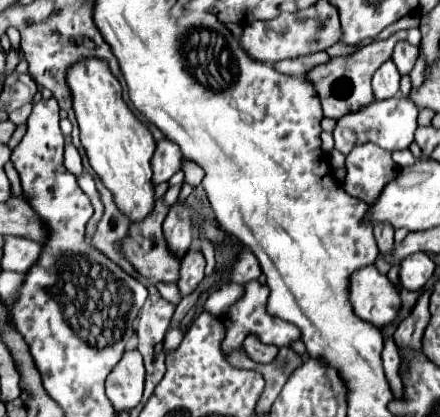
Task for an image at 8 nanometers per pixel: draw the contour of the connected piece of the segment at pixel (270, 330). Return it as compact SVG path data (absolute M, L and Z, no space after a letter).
M249 281L245 285L245 291L243 291L241 299L237 299L227 309L225 319L223 319L223 325L225 325L225 337L221 341L223 355L229 355L229 353L241 349L245 337L249 337L249 335L255 335L261 343L269 343L269 345L275 345L275 347L289 347L293 341L299 341L301 339L299 327L295 327L293 323L287 323L287 321L277 319L277 317L273 317L273 315L267 313L267 309L265 309L267 297L269 297L267 285L263 285L259 281Z

